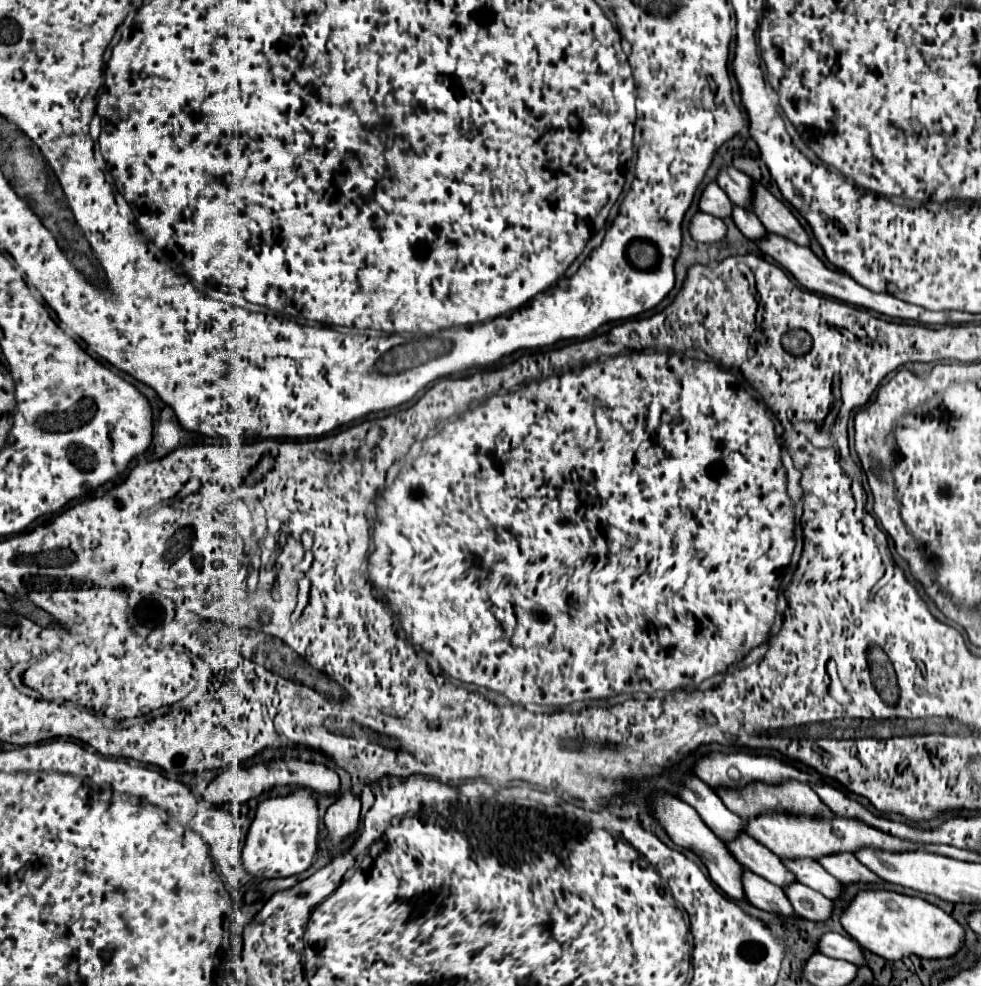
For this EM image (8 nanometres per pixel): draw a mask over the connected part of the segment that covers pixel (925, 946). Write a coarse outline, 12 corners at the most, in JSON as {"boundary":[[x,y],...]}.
{"boundary":[[859,892],[841,924],[891,962],[943,960],[965,928],[941,908]]}

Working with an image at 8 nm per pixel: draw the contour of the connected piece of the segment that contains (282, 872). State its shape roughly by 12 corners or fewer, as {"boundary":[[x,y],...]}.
{"boundary":[[303,788],[259,804],[242,849],[255,878],[305,872],[317,798]]}

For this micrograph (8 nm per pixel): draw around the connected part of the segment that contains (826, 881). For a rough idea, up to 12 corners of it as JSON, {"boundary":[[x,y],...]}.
{"boundary":[[785,860],[797,880],[829,900],[843,894],[841,882],[815,860]]}

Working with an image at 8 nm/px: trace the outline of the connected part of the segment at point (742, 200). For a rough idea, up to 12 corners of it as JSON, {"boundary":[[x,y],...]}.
{"boundary":[[725,166],[717,174],[719,188],[733,204],[749,208],[753,180]]}

